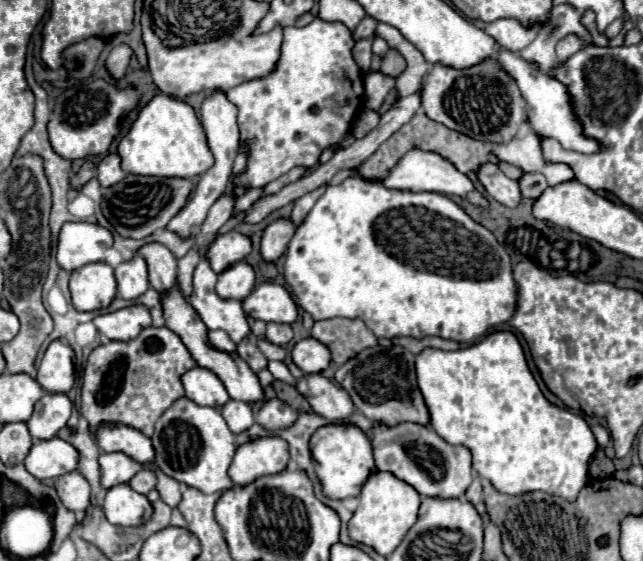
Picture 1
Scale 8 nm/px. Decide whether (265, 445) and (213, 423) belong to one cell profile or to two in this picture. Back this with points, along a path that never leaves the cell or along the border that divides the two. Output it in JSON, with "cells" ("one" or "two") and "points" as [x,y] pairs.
{"cells":"two","points":[[235,485],[233,483],[232,478],[230,478],[230,475],[228,474],[228,470],[230,464],[232,463],[234,454],[236,453],[236,448]]}

